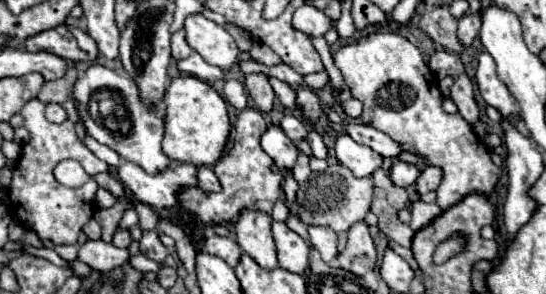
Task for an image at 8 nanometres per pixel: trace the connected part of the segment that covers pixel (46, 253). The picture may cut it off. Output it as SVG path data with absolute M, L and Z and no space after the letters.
M25 247L25 251L29 253L35 253L37 257L43 257L43 259L49 259L51 263L59 265L59 267L69 267L69 263L65 259L61 259L53 249L35 249L35 247Z

